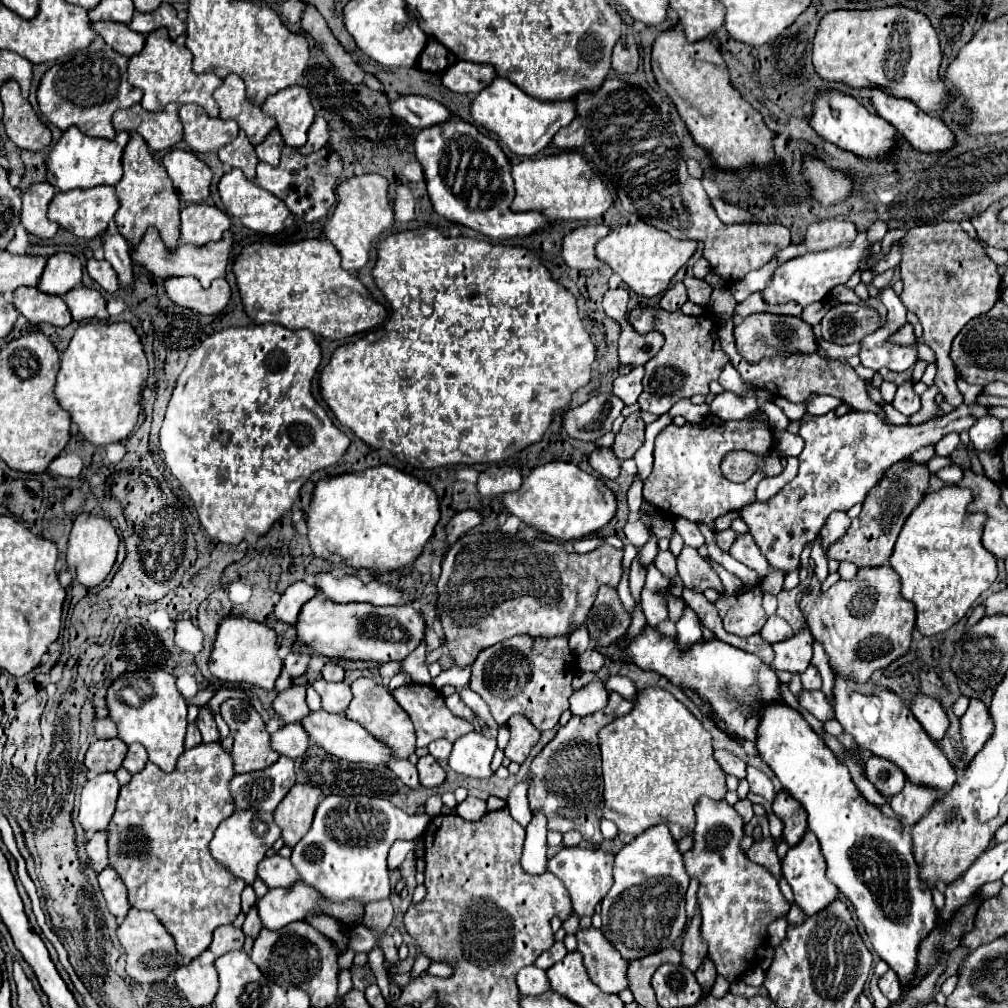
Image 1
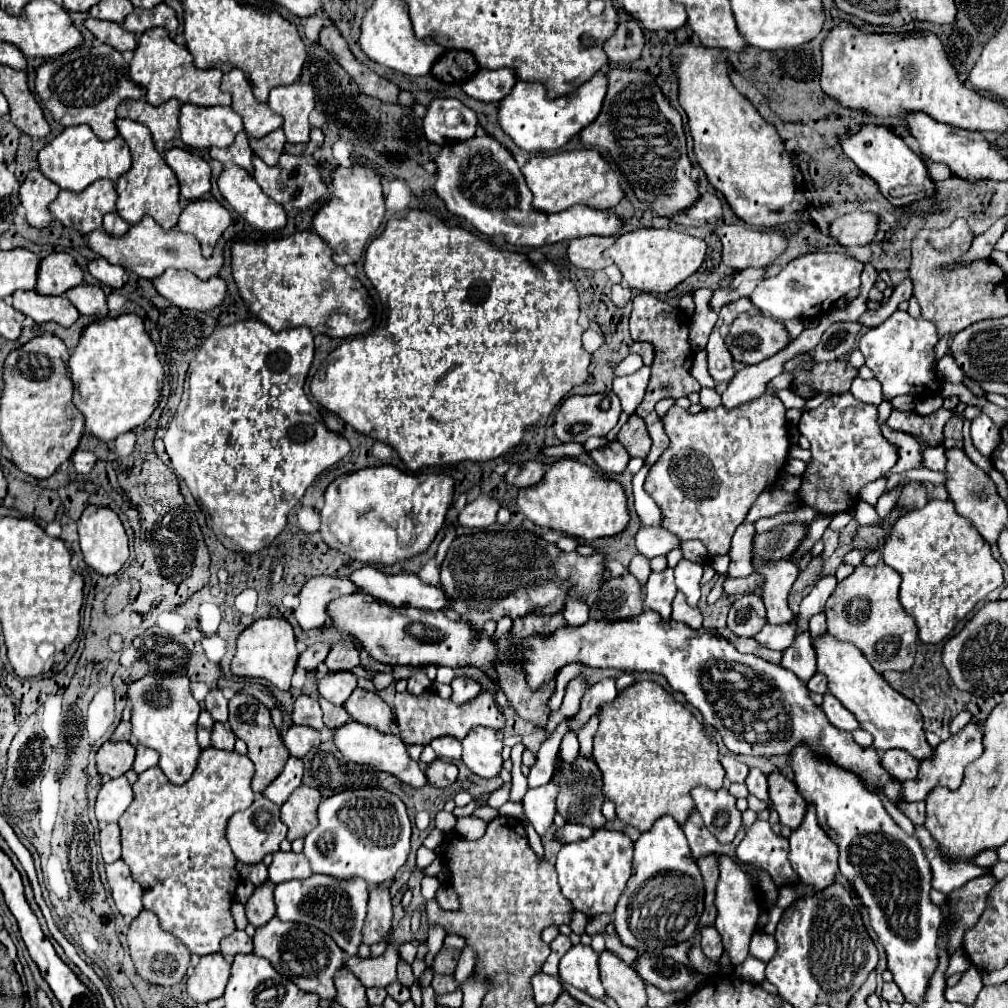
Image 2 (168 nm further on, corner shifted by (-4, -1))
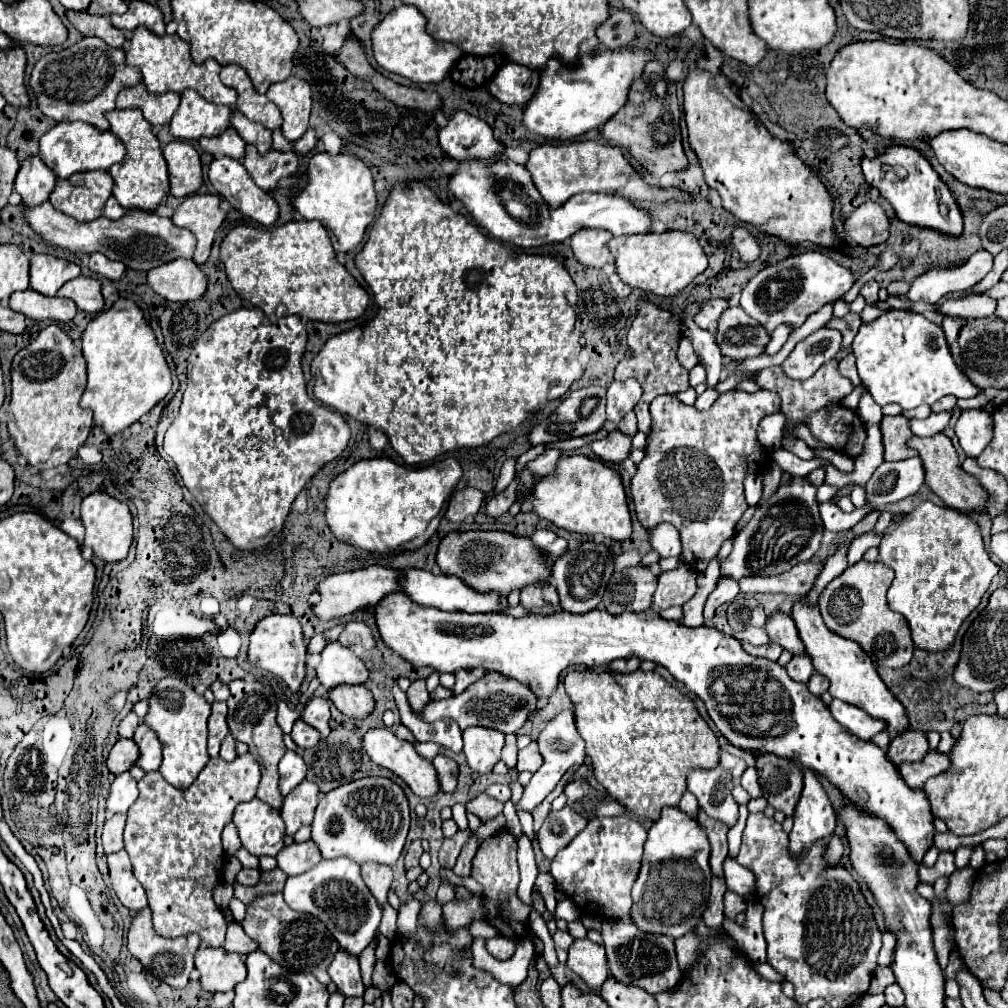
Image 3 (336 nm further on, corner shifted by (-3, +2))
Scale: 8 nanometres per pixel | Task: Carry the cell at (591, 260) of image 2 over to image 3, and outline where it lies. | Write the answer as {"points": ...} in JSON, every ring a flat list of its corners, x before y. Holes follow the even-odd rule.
{"points":[[580,230,570,238,570,248,580,264,602,268,606,262,612,262,612,254,606,248,610,238,612,234,604,230]]}

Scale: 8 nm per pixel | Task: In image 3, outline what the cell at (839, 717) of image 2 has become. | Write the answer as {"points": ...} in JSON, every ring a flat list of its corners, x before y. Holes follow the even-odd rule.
{"points":[[832,700,832,704,828,708,838,724,842,724,848,732,852,732,854,736,858,736,862,740,870,740,874,734,884,730,882,720,872,720,872,716,864,714,864,710,852,706,852,704,846,704,842,700]]}

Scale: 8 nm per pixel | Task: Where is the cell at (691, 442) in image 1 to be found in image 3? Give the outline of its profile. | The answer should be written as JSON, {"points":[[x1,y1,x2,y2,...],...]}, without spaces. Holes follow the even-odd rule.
{"points":[[730,390,718,396,718,400,706,412,700,412,694,406,686,406,670,394,652,400,652,434,648,436,646,456,638,464,638,470,632,478,636,516,646,530,662,522,674,524,682,538,682,558,692,570,704,572,708,562,718,554,720,546,734,536,736,520,740,520,748,508,744,498,744,478,748,474,762,474,764,468,772,464,772,454,766,452,760,444,756,430,766,416,776,412,780,412,780,396,770,390,756,394]]}

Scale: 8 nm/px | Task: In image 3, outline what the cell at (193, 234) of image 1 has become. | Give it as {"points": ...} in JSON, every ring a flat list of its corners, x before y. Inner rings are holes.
{"points":[[192,194,174,212,172,222,190,230,198,238,194,254,196,264,204,264,208,260,216,230,222,226,224,218,226,212,220,208,220,198,214,194]]}

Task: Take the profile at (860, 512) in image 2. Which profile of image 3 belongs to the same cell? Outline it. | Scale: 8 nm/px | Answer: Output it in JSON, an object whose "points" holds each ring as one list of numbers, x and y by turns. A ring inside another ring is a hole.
{"points":[[930,500,922,502,900,522,892,522,878,550,880,562,896,572,888,590,888,604,908,620,916,648,928,652,946,650,954,642,960,624,980,604,1000,570,984,550,978,524,968,514,936,506]]}

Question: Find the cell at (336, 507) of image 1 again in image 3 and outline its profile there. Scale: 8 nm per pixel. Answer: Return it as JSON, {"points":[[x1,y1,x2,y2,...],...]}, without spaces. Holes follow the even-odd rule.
{"points":[[390,458,360,460,330,482,326,496,328,528,336,540,368,552,418,550,438,530,460,476,462,468,454,458,426,468,400,466]]}

